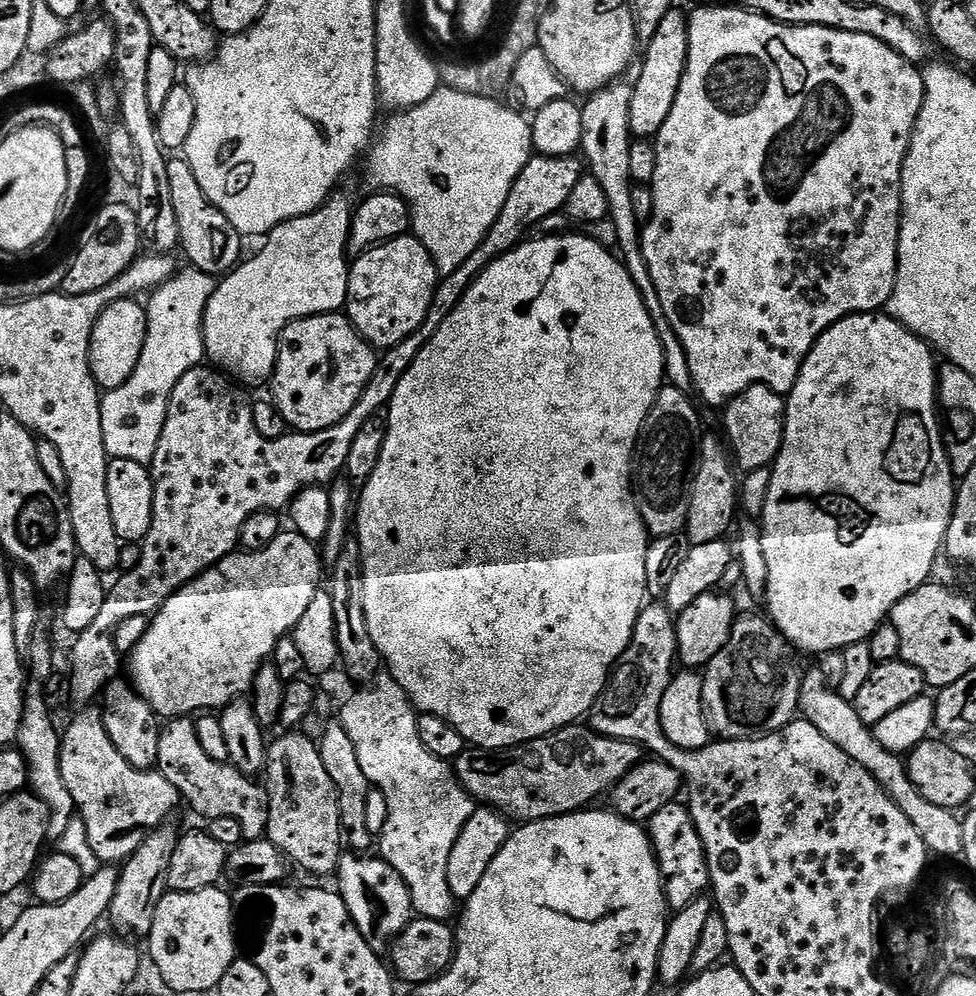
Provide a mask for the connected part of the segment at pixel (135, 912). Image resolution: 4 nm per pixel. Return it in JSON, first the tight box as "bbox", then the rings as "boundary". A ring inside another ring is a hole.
{"bbox":[107,826,178,938],"boundary":[[[161,826],[149,831],[144,841],[134,850],[134,854],[123,861],[120,868],[120,881],[117,893],[109,906],[107,919],[117,933],[124,938],[147,938],[154,926],[154,914],[158,910],[158,902],[168,891],[168,879],[170,878],[170,861],[174,854],[174,846],[178,839],[178,832],[169,826]]]}

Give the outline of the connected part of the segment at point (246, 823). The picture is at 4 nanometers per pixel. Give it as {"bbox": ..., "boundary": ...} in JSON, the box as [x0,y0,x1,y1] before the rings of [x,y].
{"bbox":[156,718,268,840],"boundary":[[[172,718],[160,729],[156,768],[178,789],[181,797],[198,815],[208,820],[214,818],[234,818],[242,826],[244,840],[259,840],[268,831],[268,806],[263,791],[255,788],[253,777],[243,776],[231,764],[218,762],[202,750],[198,742],[196,720],[192,718]]]}

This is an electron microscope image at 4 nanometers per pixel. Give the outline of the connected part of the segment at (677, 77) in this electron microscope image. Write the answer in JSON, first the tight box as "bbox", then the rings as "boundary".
{"bbox":[630,6,690,138],"boundary":[[[674,6],[662,18],[658,30],[654,30],[654,38],[646,42],[648,48],[642,57],[642,78],[634,86],[634,98],[630,98],[630,130],[636,138],[655,138],[662,130],[662,122],[670,118],[670,110],[674,106],[674,98],[678,98],[680,83],[688,65],[690,50],[690,30],[688,29],[689,13],[679,12]]]}

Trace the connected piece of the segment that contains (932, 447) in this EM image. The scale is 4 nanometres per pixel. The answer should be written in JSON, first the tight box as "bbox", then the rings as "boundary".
{"bbox":[762,312,957,654],"boundary":[[[862,312],[859,316],[847,316],[845,320],[832,324],[818,338],[818,342],[810,350],[810,354],[806,358],[806,362],[802,366],[802,370],[798,374],[798,378],[794,382],[792,391],[787,393],[786,407],[784,409],[784,441],[782,442],[782,450],[778,454],[775,464],[772,465],[772,477],[770,478],[770,494],[766,494],[766,506],[762,517],[762,551],[766,553],[766,576],[767,576],[767,594],[765,596],[767,615],[773,624],[776,625],[777,632],[784,637],[785,641],[797,653],[800,652],[816,652],[815,654],[823,654],[825,652],[838,652],[849,648],[852,644],[863,644],[867,641],[870,634],[874,634],[874,630],[879,624],[885,623],[891,617],[892,608],[898,602],[902,602],[902,598],[906,598],[906,594],[910,594],[914,590],[918,590],[926,583],[929,583],[932,567],[936,564],[936,559],[942,556],[944,539],[946,538],[946,530],[950,526],[950,518],[952,517],[952,507],[956,501],[957,477],[952,474],[952,467],[948,461],[948,455],[944,449],[944,437],[942,435],[942,420],[938,415],[938,401],[936,399],[936,378],[938,375],[938,360],[934,355],[933,349],[922,338],[918,338],[906,326],[902,326],[897,320],[892,319],[887,314],[877,314],[874,312]]]}

